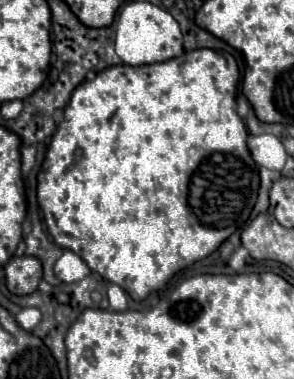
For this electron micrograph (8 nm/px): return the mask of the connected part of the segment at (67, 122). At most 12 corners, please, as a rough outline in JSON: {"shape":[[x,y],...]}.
{"shape":[[233,55],[81,83],[53,241],[143,301],[245,227]]}

